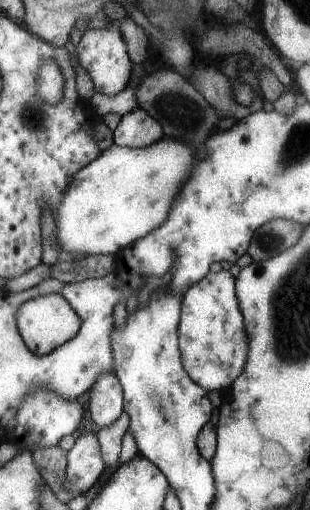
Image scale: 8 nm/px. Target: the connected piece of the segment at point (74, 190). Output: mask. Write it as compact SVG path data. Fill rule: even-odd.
M164 136L146 148L128 148L112 143L94 162L74 174L74 180L66 188L55 216L56 244L63 250L62 259L71 256L115 255L125 246L156 230L166 222L174 206L174 198L182 190L186 178L196 164L194 150L174 138Z

